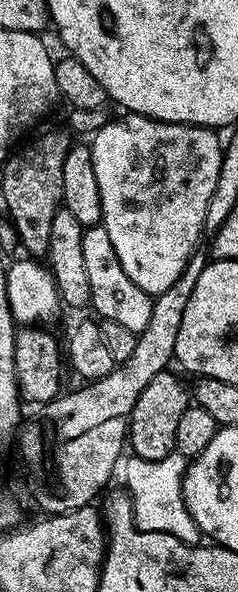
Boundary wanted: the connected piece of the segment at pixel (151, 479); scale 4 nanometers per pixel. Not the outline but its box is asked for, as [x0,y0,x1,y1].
[123,453,202,544]

